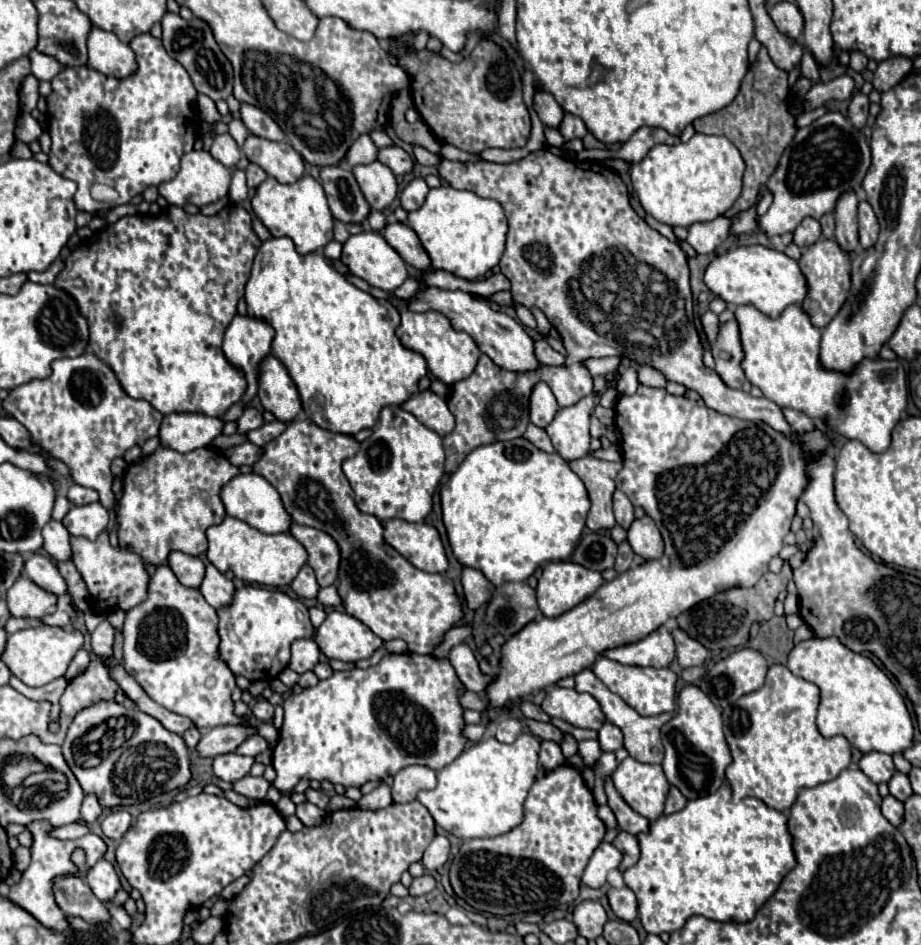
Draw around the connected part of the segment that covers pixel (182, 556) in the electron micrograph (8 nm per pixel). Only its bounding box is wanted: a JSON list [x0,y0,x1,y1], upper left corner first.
[167,551,205,589]

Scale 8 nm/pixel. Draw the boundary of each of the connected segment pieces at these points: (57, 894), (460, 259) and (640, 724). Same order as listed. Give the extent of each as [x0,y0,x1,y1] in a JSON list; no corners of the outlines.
[[53,875,111,923],[407,187,507,281],[575,669,675,763]]

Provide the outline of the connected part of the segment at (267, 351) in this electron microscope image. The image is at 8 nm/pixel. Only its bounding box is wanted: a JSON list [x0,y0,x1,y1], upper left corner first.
[222,315,275,422]

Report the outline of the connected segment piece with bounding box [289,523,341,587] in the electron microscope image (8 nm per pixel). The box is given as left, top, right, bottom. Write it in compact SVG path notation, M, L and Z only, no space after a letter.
M291 523L289 533L307 549L309 553L307 563L315 569L319 585L321 587L335 585L339 581L339 563L341 563L341 551L337 547L337 541L325 531L297 523Z

